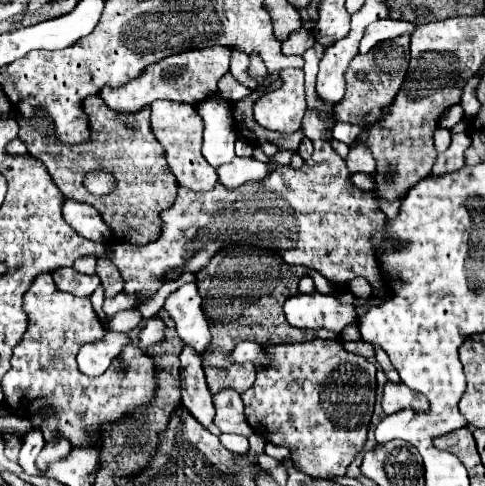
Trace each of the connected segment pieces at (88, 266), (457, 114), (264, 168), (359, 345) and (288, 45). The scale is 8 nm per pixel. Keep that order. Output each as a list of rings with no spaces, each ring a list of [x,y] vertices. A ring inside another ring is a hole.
[[[94,255],[80,257],[73,265],[73,269],[80,271],[80,273],[86,273],[86,275],[92,275],[94,273],[94,267],[96,267],[96,257]]]
[[[454,105],[454,107],[450,107],[446,113],[442,115],[442,121],[440,121],[440,125],[442,127],[448,127],[448,129],[452,129],[460,119],[464,117],[464,111],[462,111],[462,107],[460,105]]]
[[[236,157],[232,163],[226,163],[216,169],[218,179],[230,187],[242,185],[252,179],[264,179],[270,171],[272,171],[270,163],[256,161],[254,157]]]
[[[348,341],[348,343],[344,343],[344,347],[348,349],[348,351],[352,351],[352,353],[358,353],[358,355],[362,355],[362,357],[366,357],[366,359],[372,359],[374,355],[376,355],[376,349],[374,349],[374,345],[370,345],[370,343],[366,343],[366,341]]]
[[[298,29],[290,33],[290,37],[282,43],[282,55],[304,55],[306,49],[310,49],[314,43],[312,31]]]

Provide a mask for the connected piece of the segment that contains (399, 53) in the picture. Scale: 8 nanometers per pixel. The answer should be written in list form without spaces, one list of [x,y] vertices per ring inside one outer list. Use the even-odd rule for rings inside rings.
[[[402,35],[384,43],[378,43],[374,51],[366,53],[366,55],[358,55],[352,63],[350,69],[346,71],[346,95],[342,97],[340,103],[334,105],[334,117],[338,121],[346,121],[358,127],[366,127],[370,123],[374,123],[380,113],[382,107],[390,105],[390,101],[394,99],[394,93],[398,93],[406,69],[408,69],[408,45],[410,45],[410,35]],[[364,71],[366,77],[360,79],[356,73]]]

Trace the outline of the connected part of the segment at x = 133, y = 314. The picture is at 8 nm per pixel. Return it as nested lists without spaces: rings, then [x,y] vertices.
[[[122,310],[109,321],[107,326],[108,331],[130,331],[136,327],[143,319],[138,310]]]

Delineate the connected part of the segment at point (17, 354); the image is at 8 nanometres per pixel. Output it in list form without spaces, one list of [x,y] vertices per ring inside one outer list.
[[[50,273],[38,275],[34,279],[34,283],[30,285],[30,289],[26,291],[24,313],[28,317],[28,329],[26,329],[22,341],[14,347],[14,355],[10,361],[12,367],[6,373],[6,377],[2,379],[2,387],[4,387],[4,395],[6,395],[4,403],[8,405],[8,409],[14,415],[20,415],[20,417],[24,413],[30,415],[30,413],[36,413],[40,409],[50,407],[52,415],[50,415],[48,423],[42,425],[46,441],[54,441],[56,437],[64,437],[70,441],[72,449],[86,449],[86,447],[90,447],[90,433],[88,431],[96,433],[96,437],[102,439],[102,427],[106,423],[120,423],[122,419],[130,417],[140,405],[150,405],[150,401],[156,397],[158,369],[154,367],[154,359],[136,347],[128,345],[126,349],[122,349],[118,359],[106,371],[106,377],[90,379],[78,371],[78,365],[76,365],[78,349],[84,343],[92,343],[92,341],[102,339],[106,333],[106,325],[100,321],[100,317],[96,315],[96,311],[92,309],[92,303],[88,299],[60,291]]]

